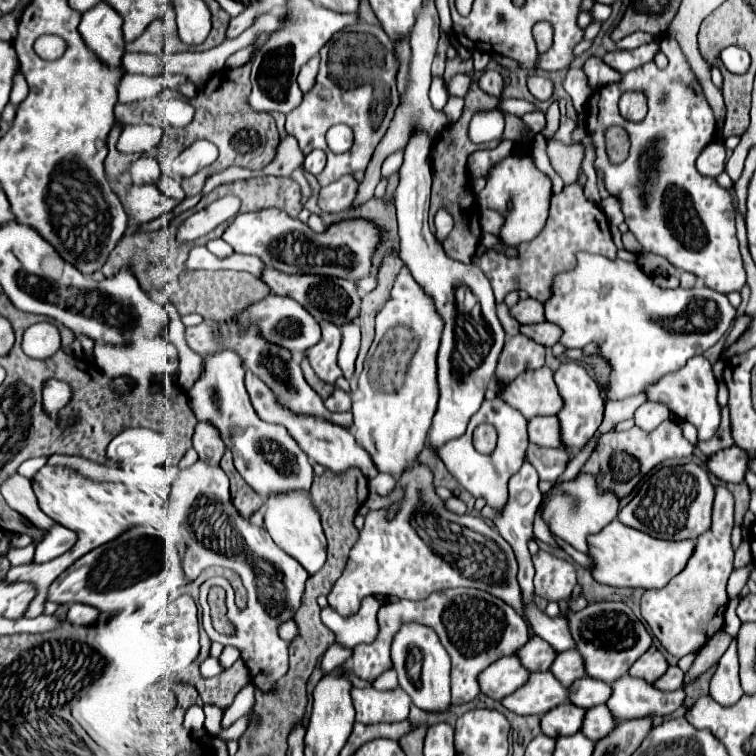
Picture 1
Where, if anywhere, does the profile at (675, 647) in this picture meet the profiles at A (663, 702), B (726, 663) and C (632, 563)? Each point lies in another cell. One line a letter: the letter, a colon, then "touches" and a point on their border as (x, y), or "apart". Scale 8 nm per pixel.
A: apart
B: apart
C: touches (677, 573)

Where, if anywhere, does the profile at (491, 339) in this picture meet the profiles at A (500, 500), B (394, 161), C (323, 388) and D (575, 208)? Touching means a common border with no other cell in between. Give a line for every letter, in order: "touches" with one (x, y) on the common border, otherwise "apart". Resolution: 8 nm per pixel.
A: touches (466, 428)
B: touches (402, 161)
C: apart
D: touches (488, 281)

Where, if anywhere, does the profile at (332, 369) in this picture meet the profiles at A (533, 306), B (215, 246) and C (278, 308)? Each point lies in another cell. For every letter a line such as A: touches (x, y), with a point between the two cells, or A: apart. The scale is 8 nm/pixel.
A: apart
B: apart
C: touches (316, 342)

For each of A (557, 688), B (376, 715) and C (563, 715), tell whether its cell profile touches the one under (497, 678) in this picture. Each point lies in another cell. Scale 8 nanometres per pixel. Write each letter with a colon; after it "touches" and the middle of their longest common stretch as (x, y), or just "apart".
A: touches (518, 688)
B: apart
C: apart

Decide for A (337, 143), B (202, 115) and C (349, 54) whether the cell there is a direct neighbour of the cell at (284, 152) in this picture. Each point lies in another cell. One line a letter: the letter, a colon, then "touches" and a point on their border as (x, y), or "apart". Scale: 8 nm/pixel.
A: apart
B: touches (273, 155)
C: touches (297, 142)

